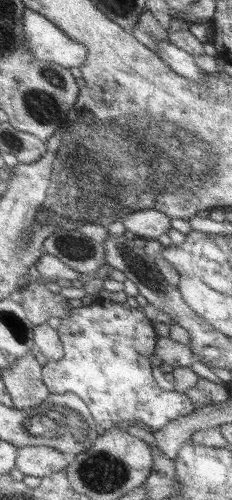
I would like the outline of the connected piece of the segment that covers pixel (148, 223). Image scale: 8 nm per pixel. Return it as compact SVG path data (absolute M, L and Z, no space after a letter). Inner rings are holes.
M153 209L132 212L121 221L126 230L146 240L157 239L171 228L170 218L164 212Z

